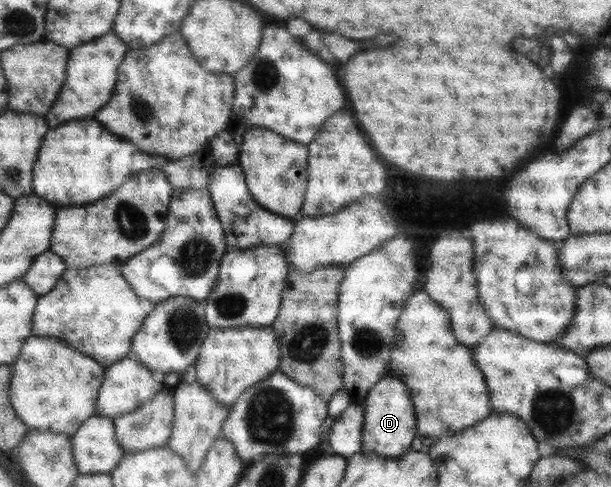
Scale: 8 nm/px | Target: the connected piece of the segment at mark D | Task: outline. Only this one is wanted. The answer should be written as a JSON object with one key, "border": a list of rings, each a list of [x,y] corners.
{"border":[[[384,374],[368,390],[363,405],[361,451],[381,455],[384,459],[396,457],[410,451],[410,441],[417,435],[416,418],[410,401],[410,392],[398,376]]]}

